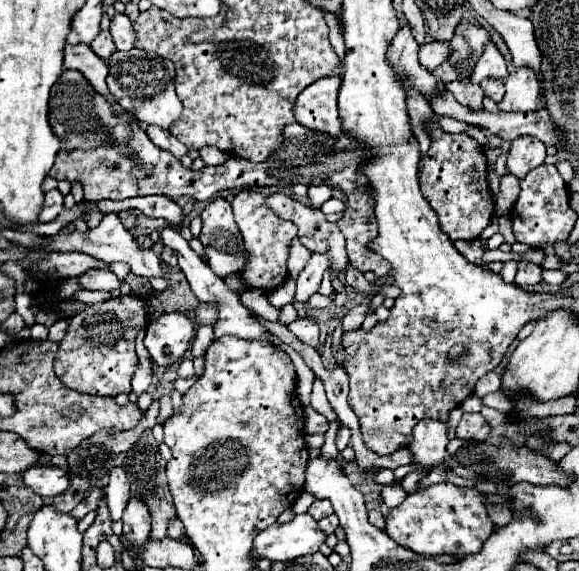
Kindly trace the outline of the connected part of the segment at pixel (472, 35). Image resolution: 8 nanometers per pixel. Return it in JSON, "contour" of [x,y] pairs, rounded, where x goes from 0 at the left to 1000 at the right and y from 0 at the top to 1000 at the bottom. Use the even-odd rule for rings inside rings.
{"contour":[[[794,42],[794,49],[788,53],[788,60],[801,60],[801,67],[808,70],[812,84],[819,88],[815,98],[812,98],[812,105],[819,112],[829,102],[832,88],[836,88],[836,74],[846,67],[843,56],[836,49],[829,49],[829,46],[819,46],[819,42]]]}

